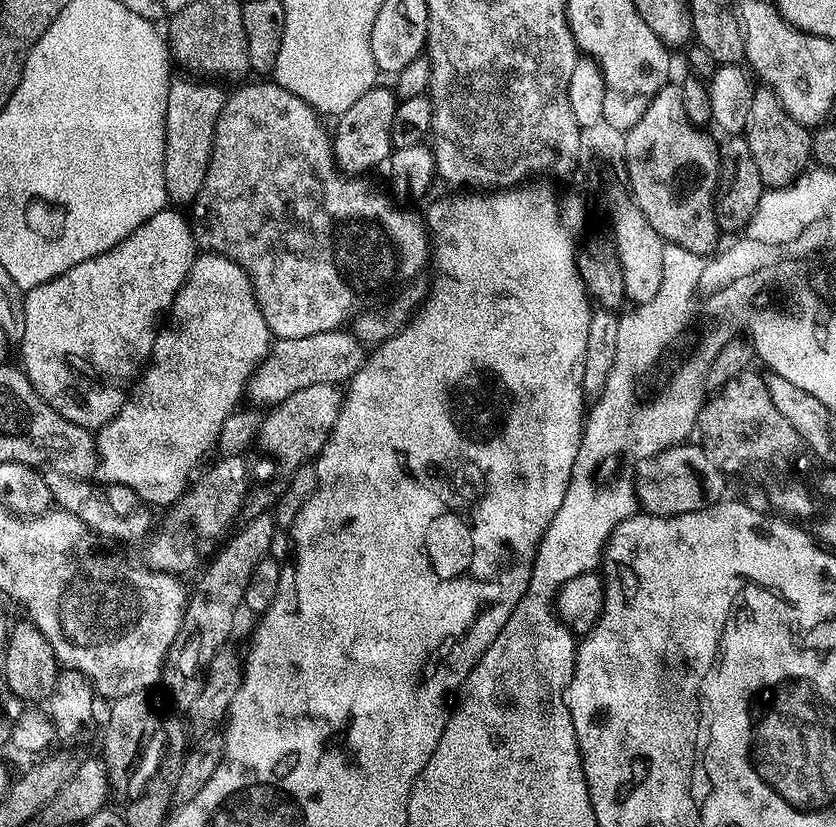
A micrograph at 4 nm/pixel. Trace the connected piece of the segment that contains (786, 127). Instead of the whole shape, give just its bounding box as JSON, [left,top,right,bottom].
[746,86,814,189]

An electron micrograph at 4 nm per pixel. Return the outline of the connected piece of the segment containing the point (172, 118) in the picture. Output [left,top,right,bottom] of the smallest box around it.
[164,78,226,206]

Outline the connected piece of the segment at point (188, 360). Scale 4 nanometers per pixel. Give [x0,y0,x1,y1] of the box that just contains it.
[95,252,274,506]

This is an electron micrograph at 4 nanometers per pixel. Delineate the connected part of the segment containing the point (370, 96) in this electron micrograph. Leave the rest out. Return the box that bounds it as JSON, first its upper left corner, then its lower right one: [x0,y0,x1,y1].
[331,86,398,178]

